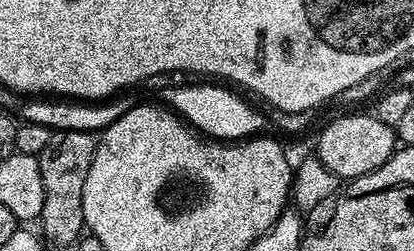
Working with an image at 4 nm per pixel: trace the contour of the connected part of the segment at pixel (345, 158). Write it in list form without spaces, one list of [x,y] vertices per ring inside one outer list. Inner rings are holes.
[[[371,112],[368,113],[348,113],[345,117],[336,117],[320,133],[320,138],[316,141],[314,156],[322,162],[327,169],[337,177],[337,179],[351,179],[361,177],[386,163],[398,148],[398,138],[396,130],[391,125],[382,123]]]

